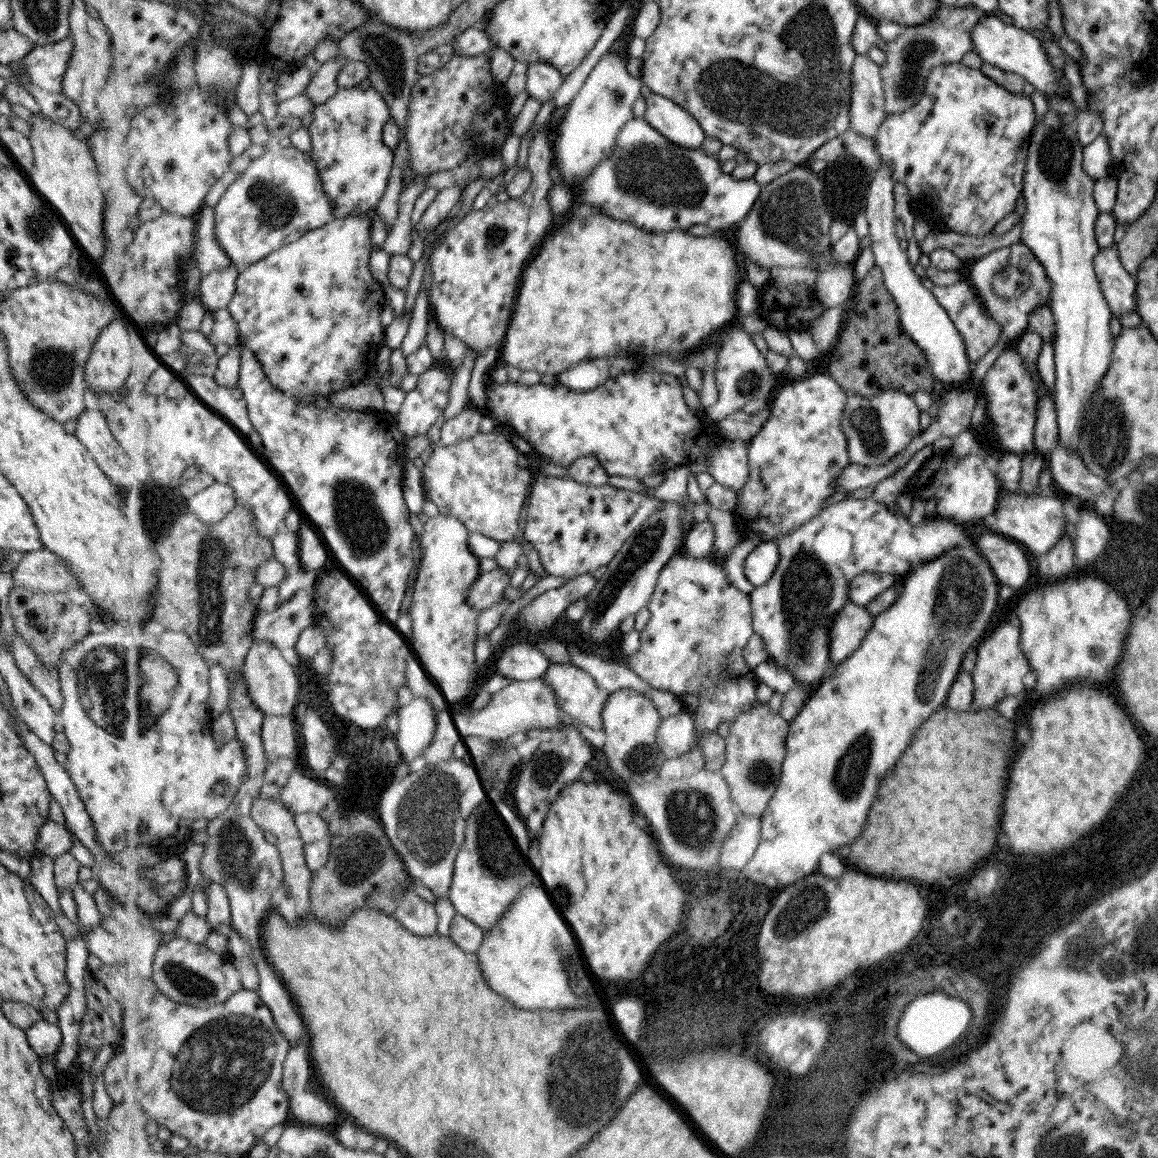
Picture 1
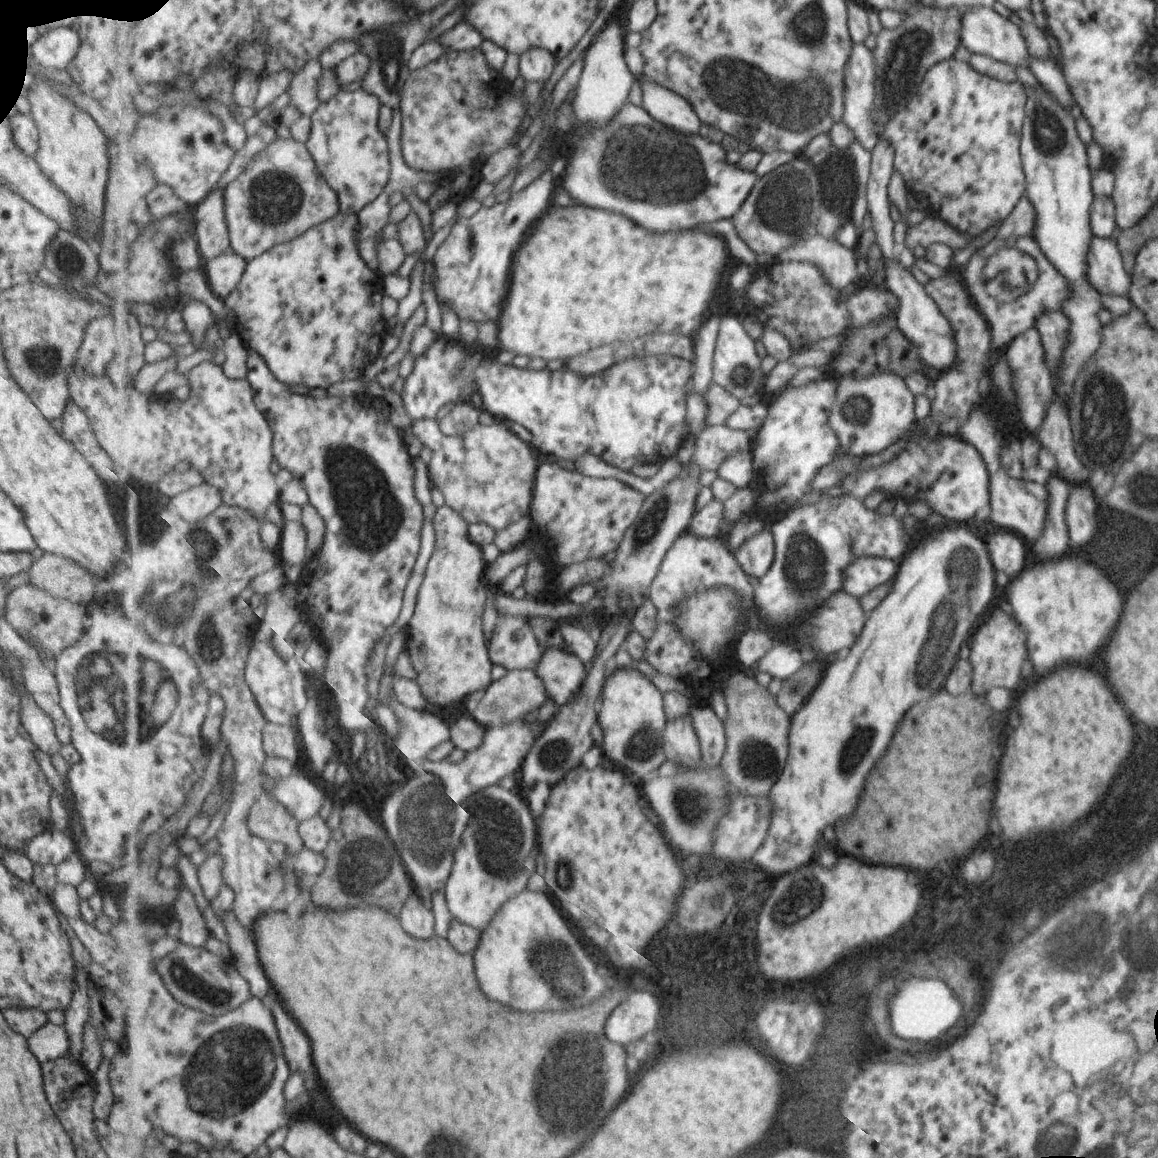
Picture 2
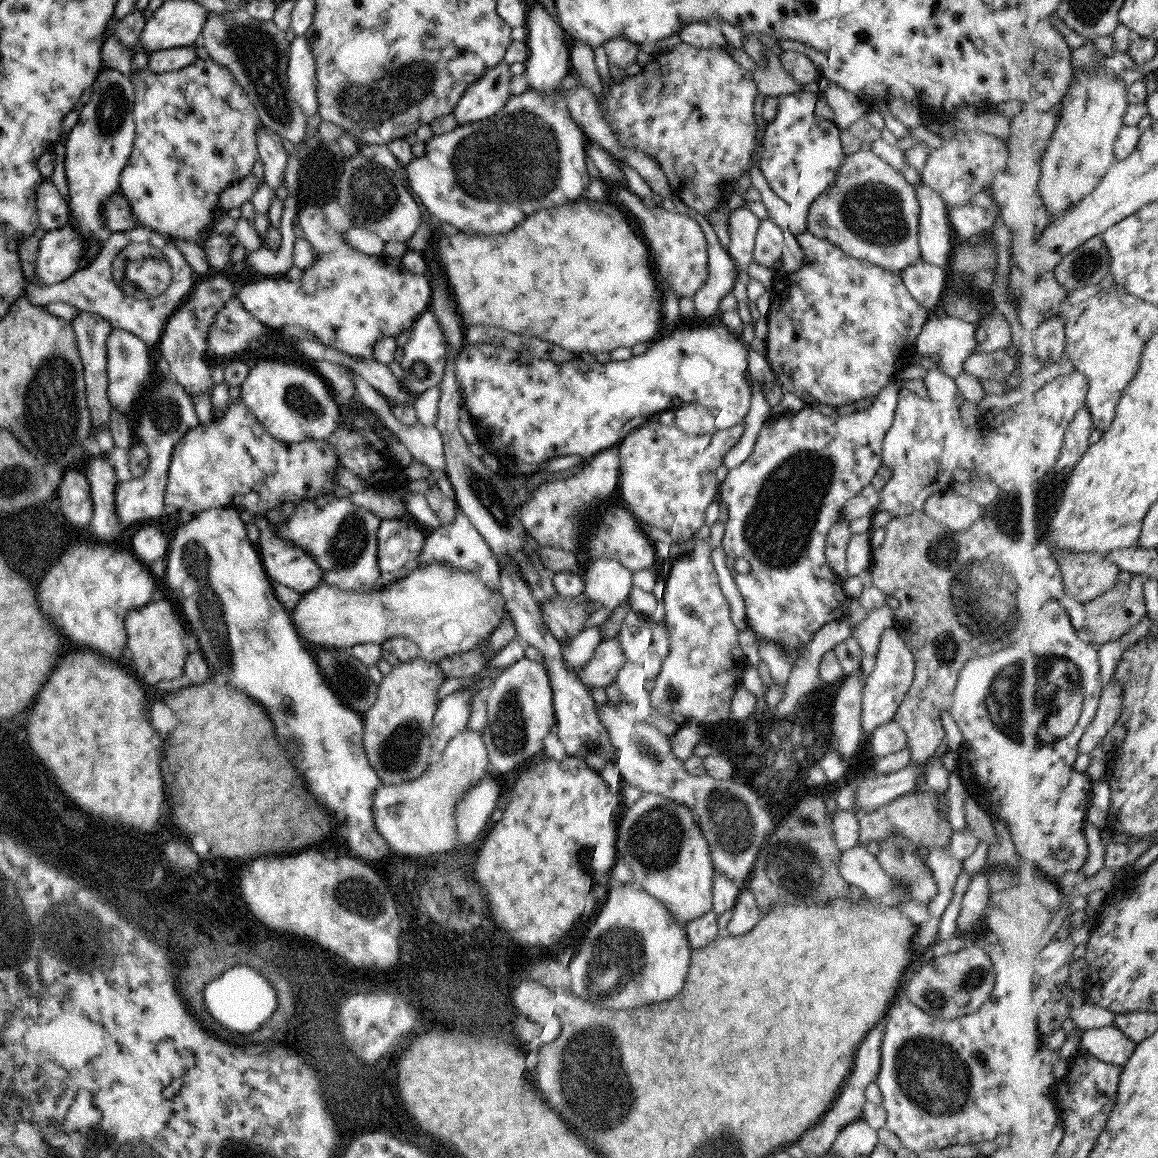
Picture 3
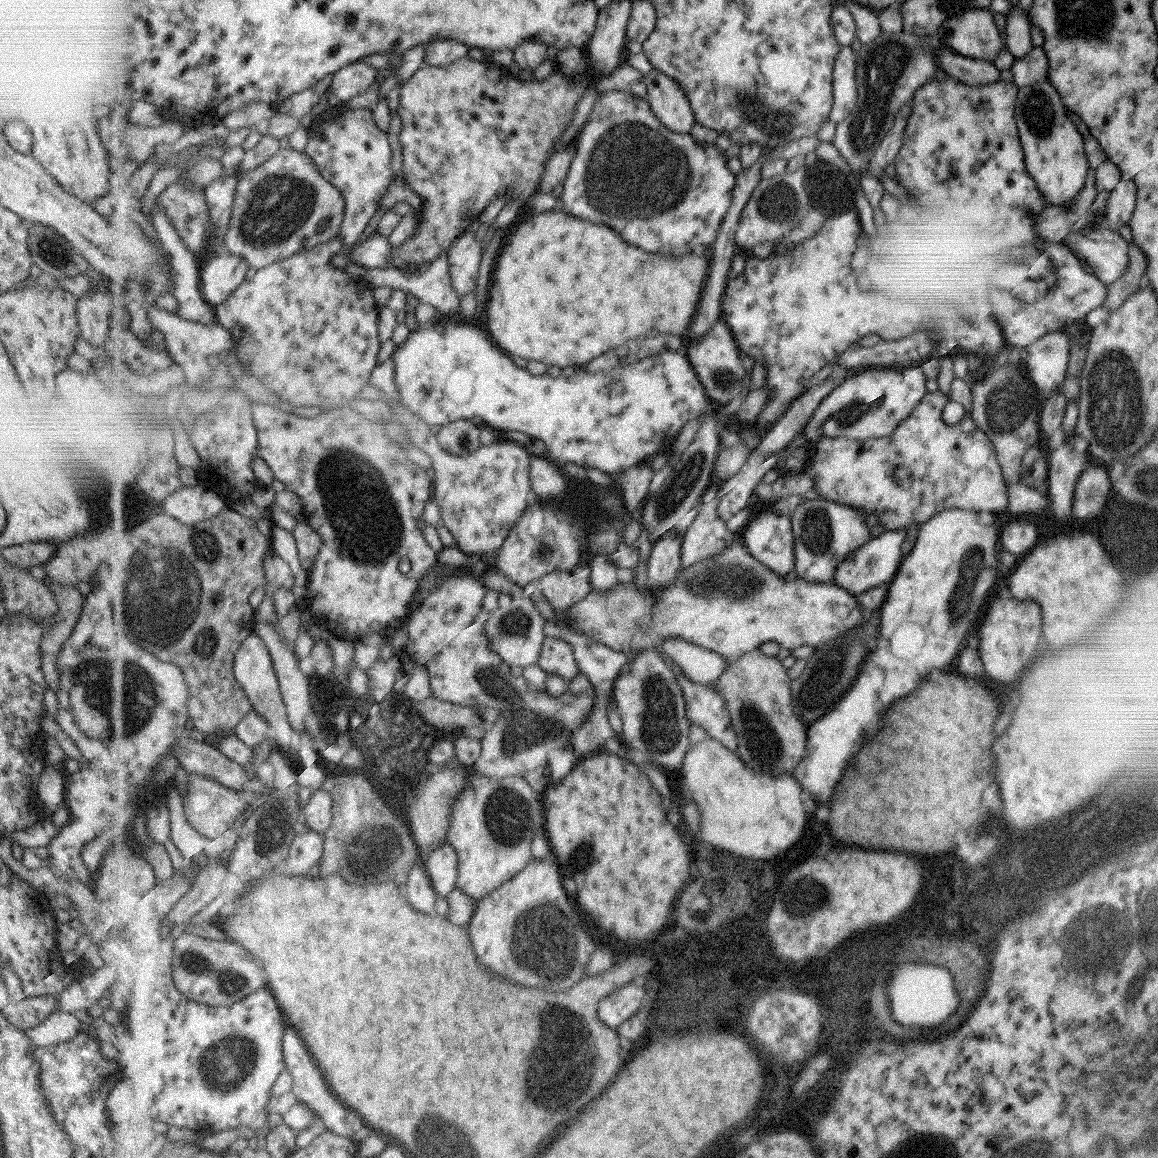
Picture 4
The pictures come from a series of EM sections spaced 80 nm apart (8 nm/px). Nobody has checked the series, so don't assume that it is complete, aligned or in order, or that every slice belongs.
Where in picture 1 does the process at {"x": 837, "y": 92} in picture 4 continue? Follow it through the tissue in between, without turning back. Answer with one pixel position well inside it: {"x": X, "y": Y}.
{"x": 866, "y": 105}

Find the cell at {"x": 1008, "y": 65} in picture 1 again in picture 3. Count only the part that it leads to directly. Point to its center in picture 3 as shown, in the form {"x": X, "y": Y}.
{"x": 177, "y": 25}

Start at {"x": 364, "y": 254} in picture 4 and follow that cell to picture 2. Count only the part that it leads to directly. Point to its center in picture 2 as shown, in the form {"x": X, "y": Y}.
{"x": 392, "y": 255}

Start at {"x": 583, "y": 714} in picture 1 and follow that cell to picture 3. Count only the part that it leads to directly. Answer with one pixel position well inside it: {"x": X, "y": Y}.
{"x": 607, "y": 660}

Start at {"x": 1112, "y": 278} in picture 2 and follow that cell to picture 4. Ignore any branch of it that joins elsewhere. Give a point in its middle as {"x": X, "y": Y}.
{"x": 960, "y": 161}

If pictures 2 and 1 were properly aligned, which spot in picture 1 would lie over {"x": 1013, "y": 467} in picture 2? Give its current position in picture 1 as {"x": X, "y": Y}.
{"x": 1017, "y": 473}

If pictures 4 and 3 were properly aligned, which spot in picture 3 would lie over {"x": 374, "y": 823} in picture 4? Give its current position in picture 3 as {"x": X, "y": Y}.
{"x": 789, "y": 837}

